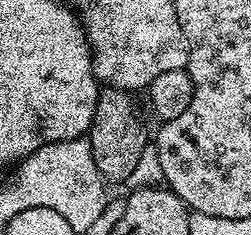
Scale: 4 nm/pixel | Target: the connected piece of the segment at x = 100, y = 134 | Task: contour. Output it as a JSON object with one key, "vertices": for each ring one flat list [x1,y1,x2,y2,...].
{"vertices":[[104,88,96,95,96,107,92,123,87,132,87,140,90,144,90,152,94,156,94,164,98,172,104,175,105,183,127,183,137,167,142,150,150,145,150,134,144,131,140,123,140,114,136,111,136,102,127,90,114,90]]}

